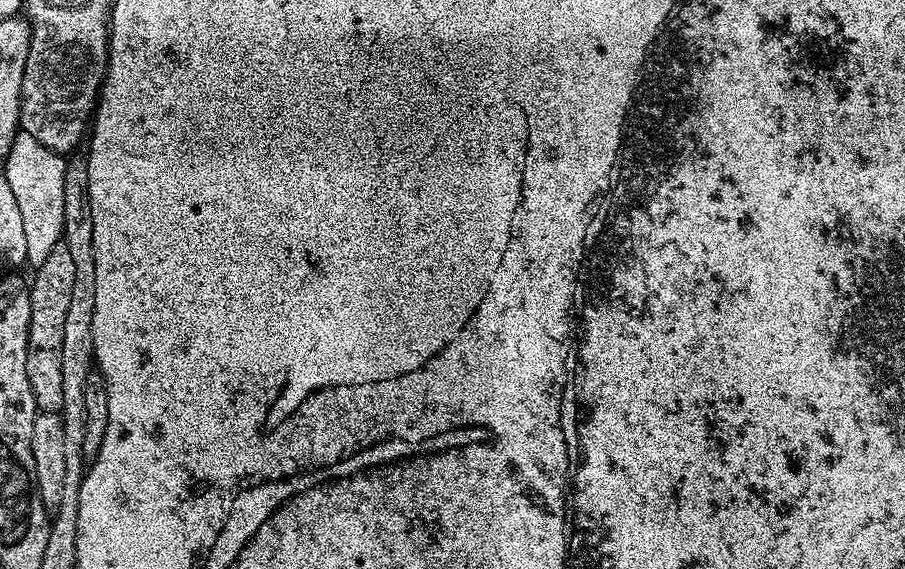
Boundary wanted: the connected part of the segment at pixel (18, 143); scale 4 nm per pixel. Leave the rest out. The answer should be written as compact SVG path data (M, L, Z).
M17 131L7 156L2 160L2 171L14 190L14 202L22 213L22 230L26 233L26 261L38 266L46 262L46 254L61 243L64 234L64 179L66 160L61 153L52 152L38 138Z

